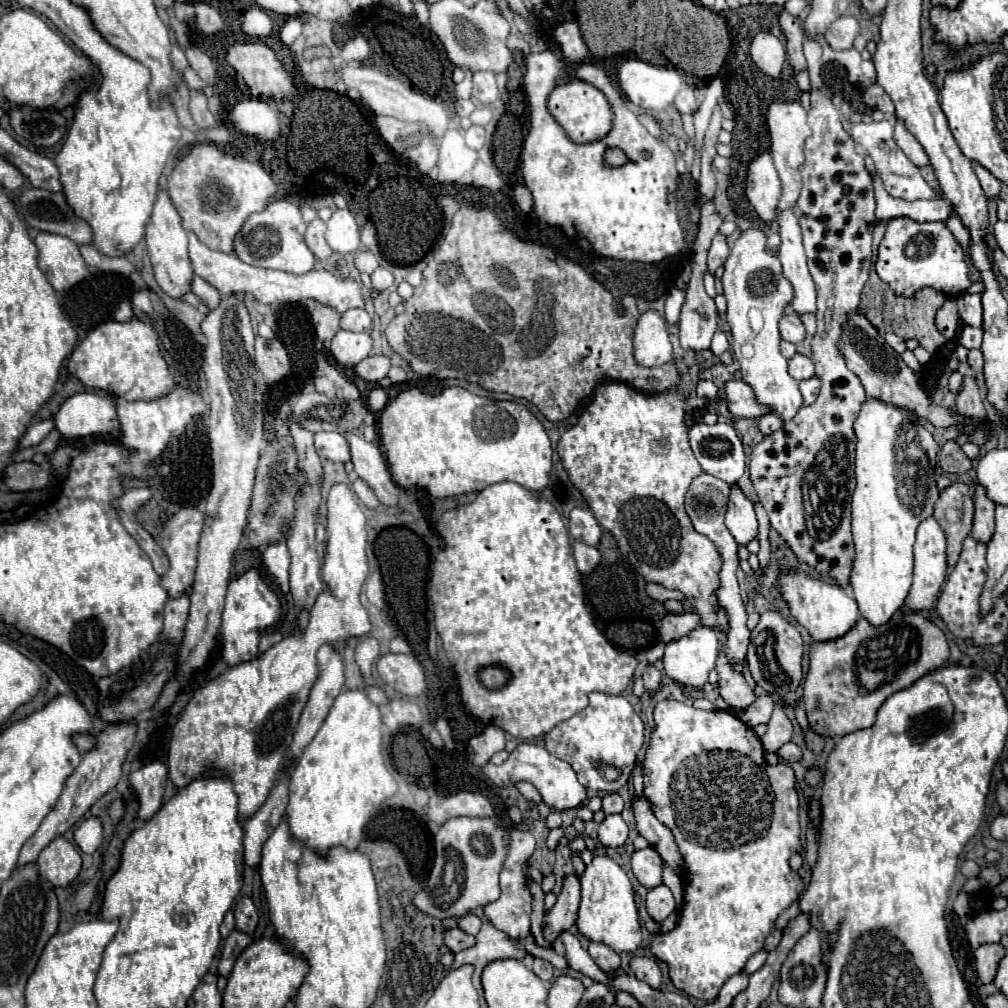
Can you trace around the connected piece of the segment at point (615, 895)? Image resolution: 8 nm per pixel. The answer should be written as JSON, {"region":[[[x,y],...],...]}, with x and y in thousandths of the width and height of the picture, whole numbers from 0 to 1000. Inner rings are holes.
{"region":[[[591,849],[585,859],[581,859],[579,867],[575,869],[577,877],[577,895],[573,905],[573,923],[587,935],[597,935],[605,938],[609,944],[631,944],[637,935],[637,923],[633,913],[633,903],[629,895],[629,881],[625,877],[623,867],[601,849]],[[589,875],[595,875],[591,879]]]}

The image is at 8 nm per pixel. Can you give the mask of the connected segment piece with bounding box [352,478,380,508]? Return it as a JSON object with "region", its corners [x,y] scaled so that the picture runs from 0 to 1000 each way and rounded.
{"region":[[[353,474],[353,476],[349,478],[349,486],[355,490],[355,494],[357,494],[365,504],[373,504],[373,502],[377,500],[375,494],[371,492],[369,484],[367,484],[359,474]]]}

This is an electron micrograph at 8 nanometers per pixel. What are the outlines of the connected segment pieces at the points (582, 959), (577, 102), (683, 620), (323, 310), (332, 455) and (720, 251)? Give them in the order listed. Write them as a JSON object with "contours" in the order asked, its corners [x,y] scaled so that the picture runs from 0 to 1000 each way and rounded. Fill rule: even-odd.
{"contours":[[[[565,925],[558,927],[558,931],[554,931],[554,935],[550,935],[550,942],[565,956],[565,960],[585,968],[589,974],[597,974],[597,970],[601,970],[601,966],[591,958],[591,954],[575,938],[575,933],[569,927],[565,927]]],[[[558,77],[552,83],[544,95],[544,109],[569,141],[589,141],[589,137],[597,137],[597,133],[605,131],[605,121],[609,117],[601,95],[593,87],[573,77]]],[[[679,607],[675,611],[661,609],[653,621],[653,633],[663,639],[677,631],[681,631],[685,625],[688,625],[694,619],[694,613],[690,607]]],[[[304,298],[302,304],[306,306],[306,310],[310,313],[315,337],[327,339],[329,333],[337,327],[337,313],[339,312],[331,306],[327,306],[327,304],[321,304],[321,302],[313,300],[313,298]]],[[[315,429],[312,433],[313,448],[329,458],[345,458],[347,446],[343,442],[343,435],[337,429]]],[[[710,232],[708,238],[706,238],[706,244],[704,244],[704,250],[702,250],[702,266],[700,266],[700,270],[708,272],[710,266],[720,260],[722,252],[724,252],[724,246],[722,246],[718,234]]]]}

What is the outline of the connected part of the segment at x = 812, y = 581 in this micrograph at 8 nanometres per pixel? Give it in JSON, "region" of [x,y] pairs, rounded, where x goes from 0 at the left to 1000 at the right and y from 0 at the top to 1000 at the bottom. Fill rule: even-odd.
{"region":[[[786,563],[786,565],[774,567],[770,579],[774,585],[774,593],[782,599],[786,611],[812,637],[823,635],[823,633],[833,633],[853,613],[853,607],[851,607],[851,601],[849,601],[849,595],[845,593],[845,589],[827,577],[819,577],[798,565]]]}

